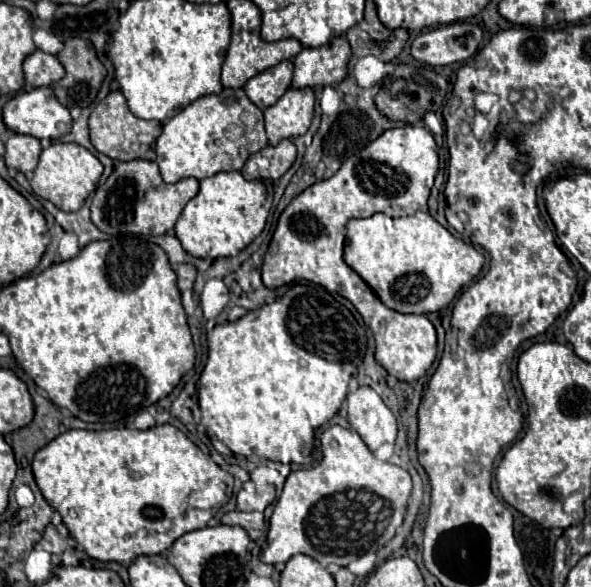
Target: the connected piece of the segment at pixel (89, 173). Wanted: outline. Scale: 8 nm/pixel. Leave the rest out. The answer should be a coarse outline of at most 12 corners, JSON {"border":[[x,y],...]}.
{"border":[[79,144],[41,152],[31,188],[75,212],[103,164]]}

